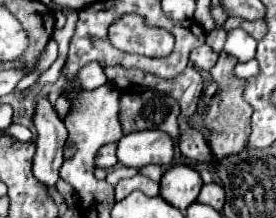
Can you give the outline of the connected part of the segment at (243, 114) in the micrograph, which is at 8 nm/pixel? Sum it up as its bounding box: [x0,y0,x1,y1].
[202,56,252,160]

